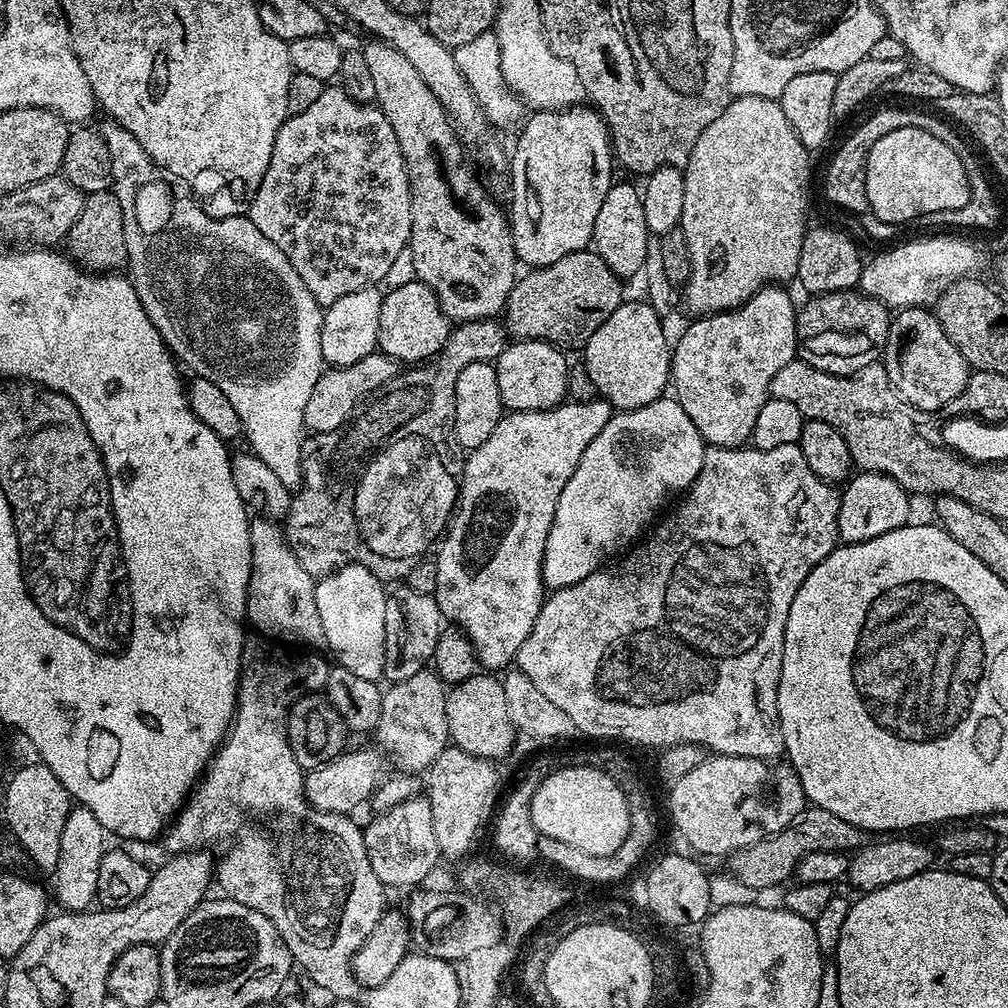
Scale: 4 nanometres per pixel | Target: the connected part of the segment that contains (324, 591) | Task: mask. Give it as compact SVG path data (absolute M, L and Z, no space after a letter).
M343 564L336 571L316 580L318 618L322 618L322 630L326 633L327 647L336 654L337 663L342 668L367 681L379 681L384 675L386 602L389 597L384 588L385 585L376 575L357 564Z

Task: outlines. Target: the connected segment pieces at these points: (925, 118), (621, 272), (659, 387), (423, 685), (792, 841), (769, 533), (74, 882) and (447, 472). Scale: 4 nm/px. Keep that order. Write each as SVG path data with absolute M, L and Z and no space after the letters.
M880 108L873 116L866 117L865 120L841 142L840 149L829 158L828 169L824 172L825 198L828 199L830 203L837 204L840 208L845 208L848 212L867 213L866 158L868 157L870 146L874 146L874 142L878 142L878 138L882 138L882 134L890 134L890 130L898 130L911 124L916 128L921 128L930 134L934 134L934 138L942 138L942 142L946 142L959 156L962 156L962 166L968 175L968 185L971 186L972 190L978 190L978 186L986 183L986 176L980 173L979 162L968 153L969 141L965 139L947 119L941 118L939 115L937 116L938 117L931 116L928 112L911 112L908 108Z
M613 183L612 189L606 194L606 202L598 210L598 218L594 218L591 247L614 270L614 274L627 278L641 271L646 258L650 233L646 226L644 198L639 187L632 184Z
M625 299L624 303L590 334L583 344L582 362L594 381L597 393L616 410L641 408L665 395L672 374L670 336L664 333L665 321L647 299Z
M425 666L418 674L410 674L410 678L389 683L387 687L382 698L382 718L378 718L374 733L375 743L390 760L392 755L399 771L423 773L432 767L434 758L438 758L450 744L446 722L446 685L435 670Z
M805 806L781 832L766 837L765 840L754 842L750 847L756 848L750 864L742 870L733 870L730 874L755 890L772 888L775 884L783 882L787 876L793 875L796 862L806 854L818 850L830 850L831 852L847 853L849 850L863 848L866 844L866 833L863 828L846 822L846 818L838 818L838 814L830 814L830 810L822 810L815 806Z
M799 444L778 446L775 450L758 450L751 446L705 447L698 478L683 493L684 501L651 529L649 540L641 539L635 547L625 551L613 568L592 572L582 578L582 582L555 589L545 599L534 630L530 630L526 642L522 642L518 650L515 667L570 717L577 733L601 736L604 742L616 742L621 736L628 744L641 744L655 750L669 748L671 744L699 744L709 753L721 756L749 756L767 761L779 757L776 755L784 752L784 739L778 718L778 682L782 674L786 618L790 614L790 602L794 602L794 594L798 594L798 586L802 586L810 570L841 543L838 530L840 495L835 483L818 478L818 474L806 466Z
M76 806L69 811L66 826L62 826L62 842L58 850L58 862L54 869L54 875L56 875L56 900L61 904L59 907L63 911L82 912L93 907L94 901L97 899L98 866L106 851L104 839L106 839L106 833L102 822L98 822L98 818L94 818L94 814L90 814L90 810Z
M402 436L364 464L350 492L350 520L356 516L360 536L376 552L384 552L384 556L423 557L432 539L434 544L448 527L454 509L444 504L442 498L444 494L448 498L450 492L458 492L458 480L440 457L445 452L436 438Z

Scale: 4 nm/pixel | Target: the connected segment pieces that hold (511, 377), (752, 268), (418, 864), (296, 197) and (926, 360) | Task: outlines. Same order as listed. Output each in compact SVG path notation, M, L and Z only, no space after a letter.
M516 340L494 361L498 394L508 412L541 412L565 403L568 394L569 357L546 340Z
M737 96L729 99L726 110L706 126L706 130L698 138L694 150L690 154L688 163L682 171L686 182L686 199L682 201L682 218L678 227L685 234L688 244L689 276L682 285L684 291L684 304L692 314L711 314L714 312L726 312L729 308L737 308L738 305L747 302L751 296L759 292L765 286L780 286L783 280L796 280L798 270L798 258L802 258L802 242L806 231L804 219L808 216L808 179L812 176L812 160L810 149L802 146L798 134L786 122L786 114L782 114L782 106L776 100L767 100L761 96Z
M423 795L394 806L389 812L382 812L371 817L373 820L363 825L362 831L366 842L366 854L374 874L389 889L415 889L432 871L436 863L442 860L438 838L434 838L434 814L430 814L430 802Z
M340 86L325 87L316 101L311 106L306 106L306 110L291 113L278 130L278 138L274 138L270 166L266 166L266 174L258 186L256 197L252 199L250 219L262 234L266 234L266 238L270 238L270 242L274 242L274 246L278 246L278 250L282 250L282 254L286 254L286 258L290 258L290 266L298 270L298 278L306 282L306 290L310 290L310 294L314 294L314 298L322 306L338 302L338 298L346 298L346 294L354 294L354 290L371 288L384 282L398 254L408 247L412 229L412 187L408 181L406 162L402 158L398 138L394 134L394 126L390 126L386 114L382 114L382 110L375 103L355 101Z
M927 307L902 308L889 319L882 363L905 405L916 407L920 412L936 412L951 405L958 394L966 390L970 375L966 358L962 358L958 346L946 338L946 330L942 330L935 311Z

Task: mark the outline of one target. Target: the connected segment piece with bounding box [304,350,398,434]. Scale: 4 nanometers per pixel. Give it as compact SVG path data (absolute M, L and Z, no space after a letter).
M371 352L366 358L354 362L345 368L329 367L318 378L318 386L314 386L314 394L310 394L310 402L306 402L304 426L309 433L338 430L352 419L362 401L377 392L386 382L398 375L397 361L383 352Z

